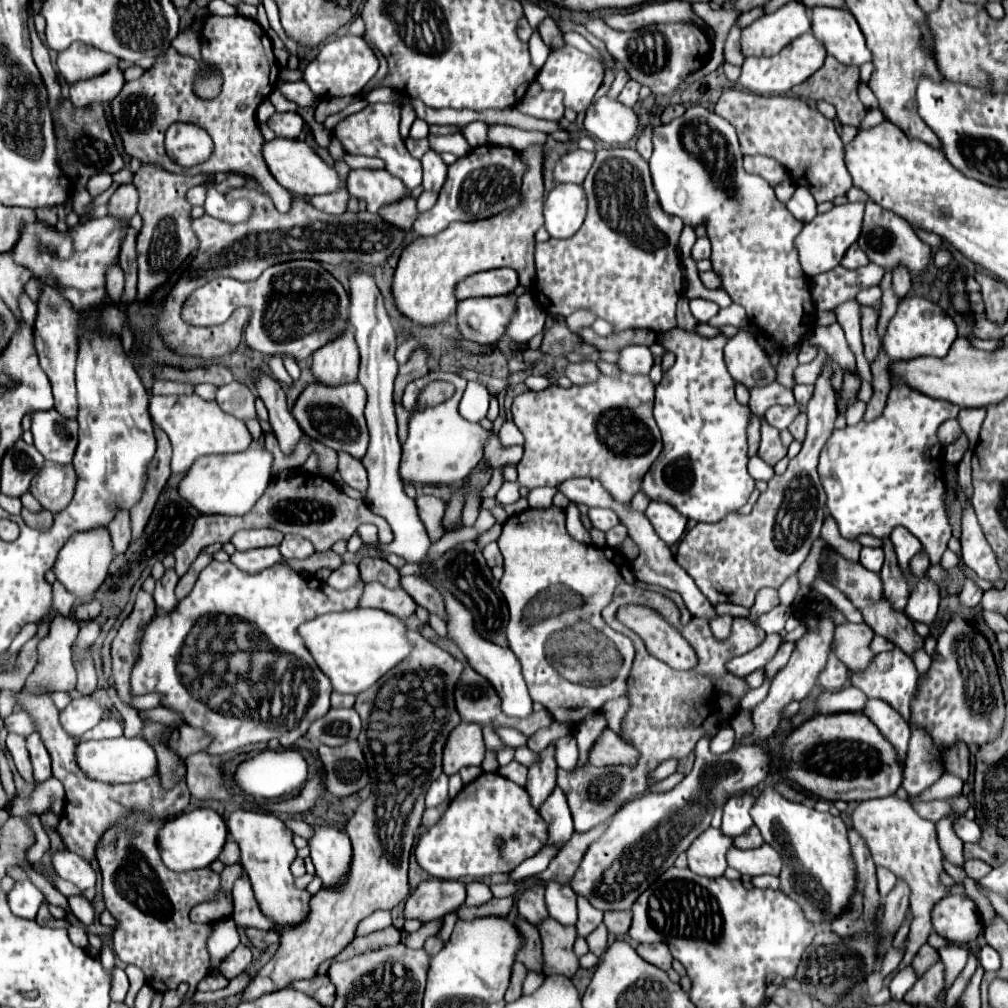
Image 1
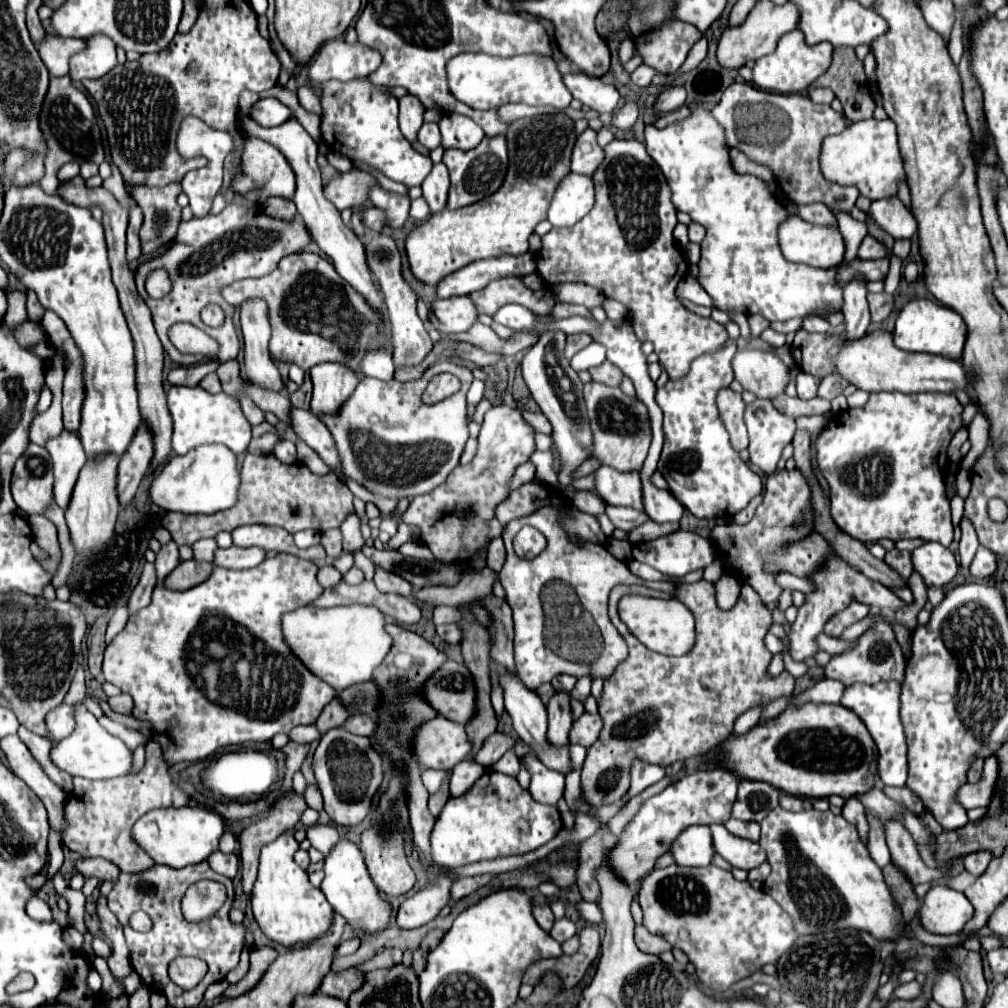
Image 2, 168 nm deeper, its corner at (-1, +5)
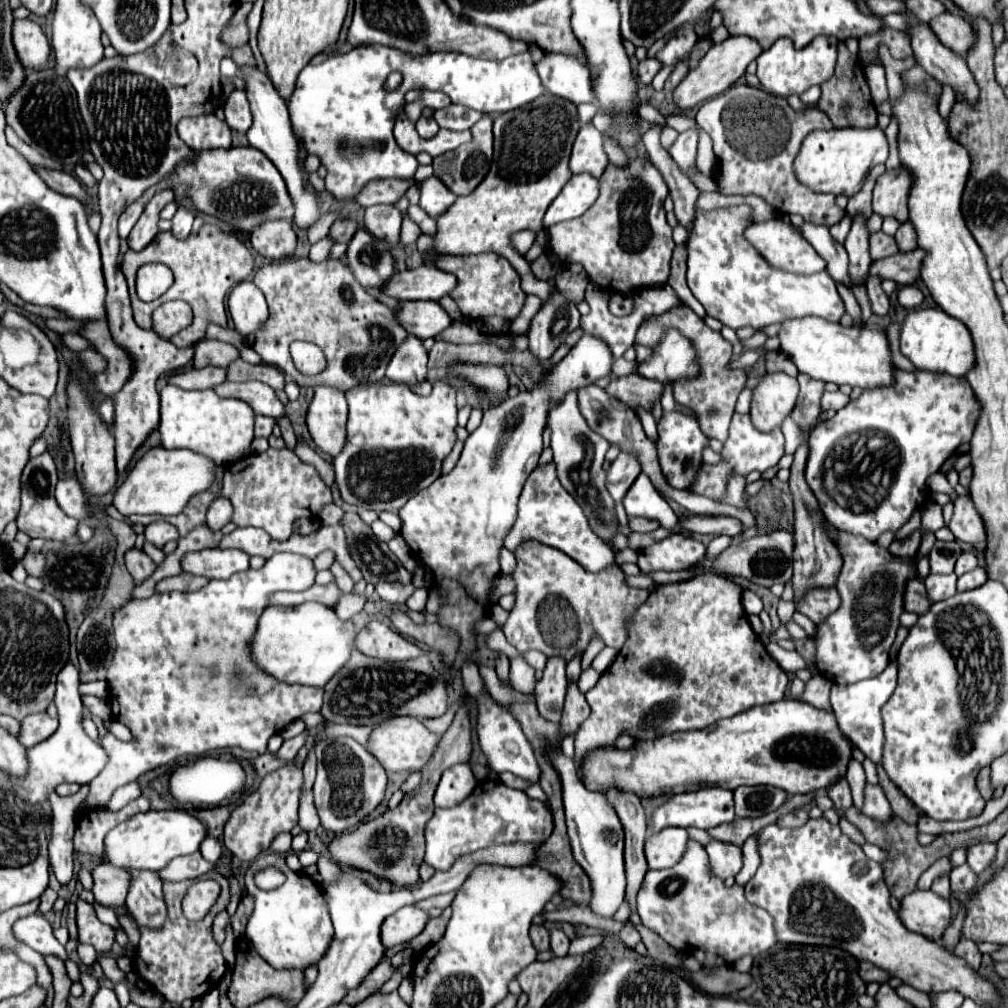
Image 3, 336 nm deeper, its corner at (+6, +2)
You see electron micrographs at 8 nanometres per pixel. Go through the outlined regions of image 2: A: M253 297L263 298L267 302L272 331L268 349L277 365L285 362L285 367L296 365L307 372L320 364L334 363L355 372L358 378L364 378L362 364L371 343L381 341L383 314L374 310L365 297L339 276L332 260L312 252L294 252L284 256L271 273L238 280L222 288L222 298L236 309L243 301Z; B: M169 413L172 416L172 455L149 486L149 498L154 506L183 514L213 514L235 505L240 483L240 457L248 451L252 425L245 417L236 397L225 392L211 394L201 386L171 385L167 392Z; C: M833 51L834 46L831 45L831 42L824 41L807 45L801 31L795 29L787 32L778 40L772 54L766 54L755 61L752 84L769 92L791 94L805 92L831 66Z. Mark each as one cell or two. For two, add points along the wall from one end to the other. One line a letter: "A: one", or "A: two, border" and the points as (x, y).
A: one
B: two, border (173, 454), (185, 453), (196, 445), (219, 443), (225, 445), (239, 457)
C: one

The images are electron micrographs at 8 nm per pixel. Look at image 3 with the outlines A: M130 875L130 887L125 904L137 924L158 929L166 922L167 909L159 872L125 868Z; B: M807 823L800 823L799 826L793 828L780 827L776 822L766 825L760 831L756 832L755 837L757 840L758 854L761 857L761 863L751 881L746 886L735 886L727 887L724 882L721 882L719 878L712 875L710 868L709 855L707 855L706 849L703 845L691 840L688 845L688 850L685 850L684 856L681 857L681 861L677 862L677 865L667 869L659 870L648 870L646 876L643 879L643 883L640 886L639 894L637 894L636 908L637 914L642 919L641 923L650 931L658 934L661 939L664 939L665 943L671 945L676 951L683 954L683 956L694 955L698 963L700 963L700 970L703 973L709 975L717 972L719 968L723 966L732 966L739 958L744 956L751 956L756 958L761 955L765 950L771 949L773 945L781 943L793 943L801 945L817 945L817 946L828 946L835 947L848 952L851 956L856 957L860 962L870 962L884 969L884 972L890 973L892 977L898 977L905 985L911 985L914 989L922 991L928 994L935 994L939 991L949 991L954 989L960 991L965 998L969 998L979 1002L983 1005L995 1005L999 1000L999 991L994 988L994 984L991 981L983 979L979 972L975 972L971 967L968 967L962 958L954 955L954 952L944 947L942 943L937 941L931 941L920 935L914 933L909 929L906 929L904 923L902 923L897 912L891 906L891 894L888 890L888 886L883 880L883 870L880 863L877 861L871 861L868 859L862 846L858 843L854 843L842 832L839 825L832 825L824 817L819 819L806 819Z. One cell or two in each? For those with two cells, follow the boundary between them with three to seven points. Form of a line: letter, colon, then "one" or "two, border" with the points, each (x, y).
A: one
B: two, border (745, 886), (745, 897), (753, 904), (759, 905), (771, 916), (778, 941)

